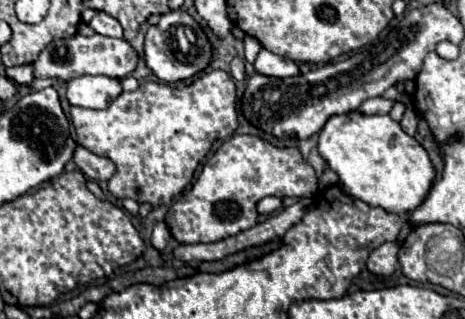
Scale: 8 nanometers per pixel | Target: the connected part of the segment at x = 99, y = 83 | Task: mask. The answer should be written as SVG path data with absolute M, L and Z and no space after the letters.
M80 76L68 82L68 100L74 106L94 108L102 110L108 108L108 104L120 96L122 86L118 78L110 76Z

